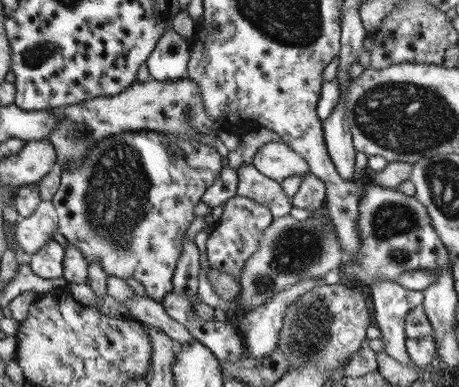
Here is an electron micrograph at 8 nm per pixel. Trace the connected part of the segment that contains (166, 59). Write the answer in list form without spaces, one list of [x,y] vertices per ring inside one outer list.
[[[171,29],[160,34],[147,55],[144,67],[150,79],[167,82],[186,76],[186,64],[190,57],[190,45]]]

